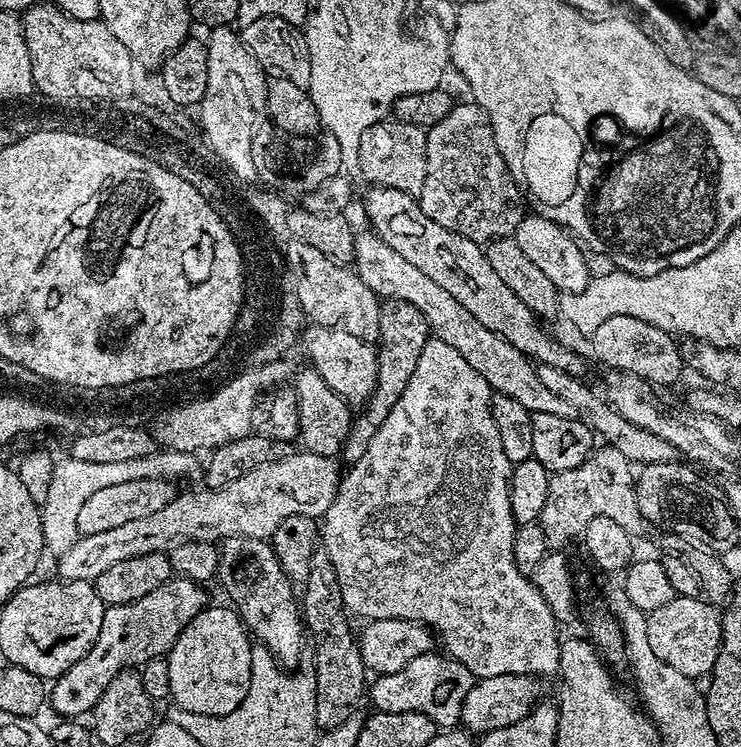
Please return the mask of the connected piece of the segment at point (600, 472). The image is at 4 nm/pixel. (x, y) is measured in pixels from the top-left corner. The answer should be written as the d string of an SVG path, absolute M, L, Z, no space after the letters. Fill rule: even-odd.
M611 446L597 447L572 470L553 472L548 478L546 502L538 523L545 532L549 549L564 550L576 535L583 533L592 521L602 519L614 522L629 537L636 538L650 528L648 519L638 510L634 464Z

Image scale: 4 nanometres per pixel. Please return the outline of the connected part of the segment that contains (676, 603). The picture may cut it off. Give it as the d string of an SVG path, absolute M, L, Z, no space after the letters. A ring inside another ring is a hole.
M675 595L664 606L658 606L647 613L646 635L650 638L650 647L666 666L674 666L682 674L693 678L707 677L720 653L724 626L722 616L716 613L717 605L699 595Z

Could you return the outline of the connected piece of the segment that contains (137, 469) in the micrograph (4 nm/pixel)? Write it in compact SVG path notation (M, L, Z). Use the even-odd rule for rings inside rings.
M71 458L60 460L55 465L49 493L40 508L45 549L49 553L52 551L53 554L70 550L70 546L74 546L78 535L76 523L78 522L78 510L82 510L82 502L86 502L86 498L90 498L90 494L94 494L94 490L115 484L121 478L139 478L149 475L148 463L147 459L127 460L126 462L84 462Z

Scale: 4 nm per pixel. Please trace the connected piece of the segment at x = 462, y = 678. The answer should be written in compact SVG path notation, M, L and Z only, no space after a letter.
M436 650L422 654L418 658L410 658L410 662L406 662L406 666L402 666L402 670L385 676L377 675L373 680L376 681L373 684L371 681L370 684L370 700L372 696L373 705L371 707L375 711L421 712L429 716L436 724L437 729L440 730L454 728L460 724L462 702L466 702L466 694L470 694L474 683L472 672L466 666L462 666L462 662L458 662L454 657L441 654Z

